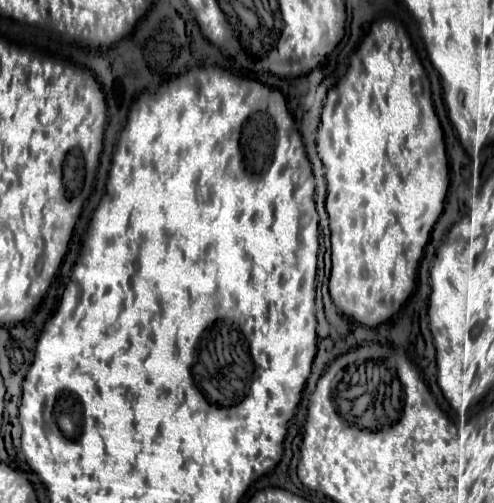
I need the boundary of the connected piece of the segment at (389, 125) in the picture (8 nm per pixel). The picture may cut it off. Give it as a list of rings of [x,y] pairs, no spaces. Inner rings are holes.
[[[382,18],[376,20],[370,26],[368,38],[372,40],[370,44],[360,44],[360,50],[356,50],[350,58],[350,67],[348,68],[344,78],[340,80],[340,84],[332,86],[328,92],[328,98],[324,102],[324,110],[320,116],[320,124],[316,128],[316,148],[318,148],[318,156],[324,164],[324,178],[326,178],[326,212],[330,216],[330,242],[332,242],[332,274],[330,274],[330,296],[336,304],[336,308],[364,324],[364,326],[378,326],[384,320],[388,320],[392,314],[396,314],[400,310],[400,306],[404,304],[404,300],[410,296],[412,288],[414,288],[414,280],[416,280],[416,268],[422,256],[422,250],[430,238],[432,226],[438,220],[438,216],[442,214],[444,208],[444,198],[448,192],[448,158],[446,158],[446,146],[444,146],[444,134],[440,128],[440,120],[434,112],[434,104],[432,104],[432,92],[430,92],[430,82],[428,76],[414,52],[412,40],[408,38],[406,30],[402,30],[398,26],[398,22],[390,20],[390,18]]]

